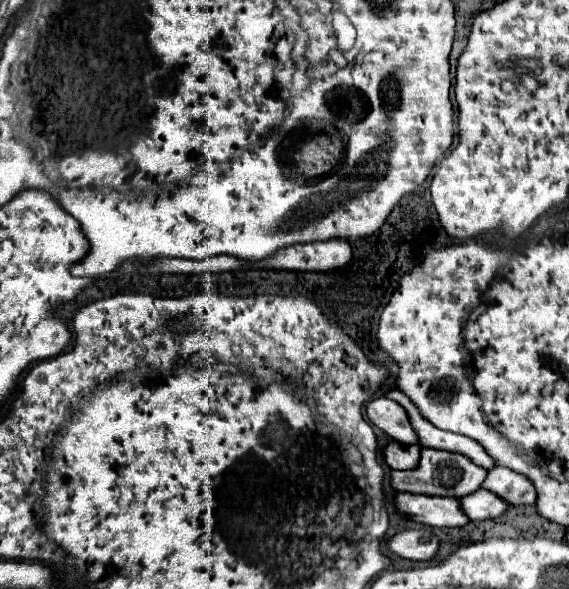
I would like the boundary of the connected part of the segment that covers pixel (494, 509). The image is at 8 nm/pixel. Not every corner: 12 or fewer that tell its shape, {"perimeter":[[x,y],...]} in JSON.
{"perimeter":[[483,490],[459,498],[469,520],[497,518],[507,510],[499,496]]}

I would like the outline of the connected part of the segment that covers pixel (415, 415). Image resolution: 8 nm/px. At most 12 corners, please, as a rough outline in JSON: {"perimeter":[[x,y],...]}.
{"perimeter":[[397,388],[385,394],[401,404],[417,434],[417,446],[467,456],[491,470],[491,458],[475,440],[443,432],[419,416]]}

